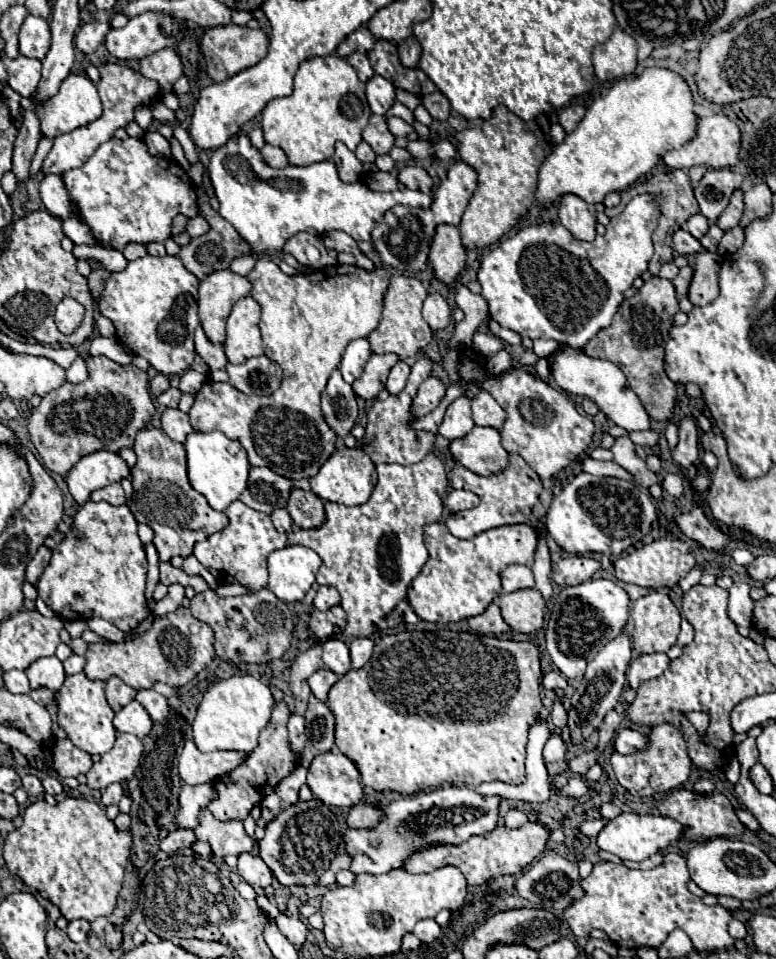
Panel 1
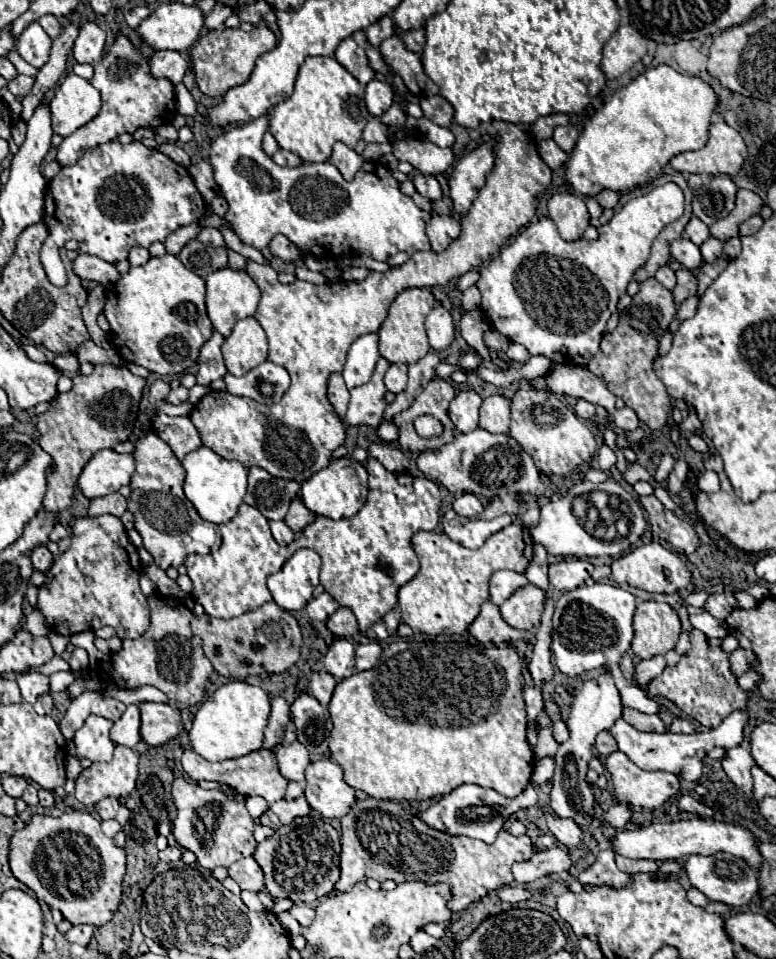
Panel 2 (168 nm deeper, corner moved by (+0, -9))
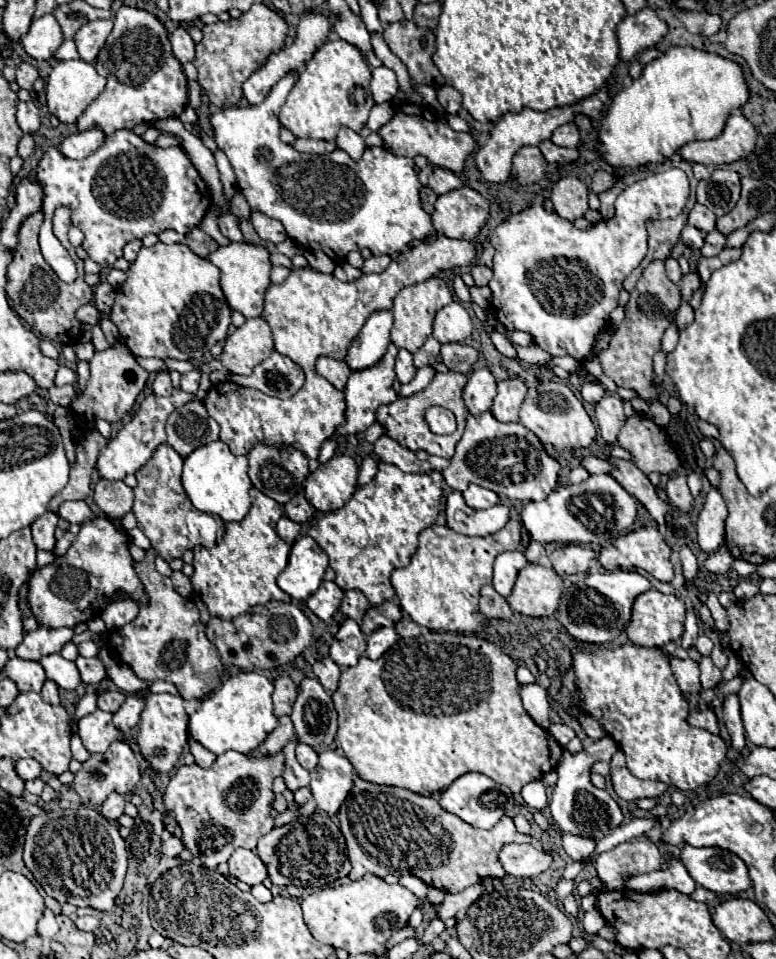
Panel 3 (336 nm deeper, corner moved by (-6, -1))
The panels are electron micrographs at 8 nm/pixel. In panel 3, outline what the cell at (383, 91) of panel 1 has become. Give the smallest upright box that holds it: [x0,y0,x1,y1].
[371,66,399,104]

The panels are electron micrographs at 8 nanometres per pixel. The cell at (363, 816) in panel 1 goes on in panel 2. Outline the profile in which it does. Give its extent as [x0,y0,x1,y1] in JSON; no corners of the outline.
[335,796,533,912]

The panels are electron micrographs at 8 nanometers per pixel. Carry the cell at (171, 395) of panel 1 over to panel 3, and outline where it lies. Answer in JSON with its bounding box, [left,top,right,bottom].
[181,370,199,392]

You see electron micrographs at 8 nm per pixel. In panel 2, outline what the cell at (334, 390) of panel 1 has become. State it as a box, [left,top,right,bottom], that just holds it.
[327,374,349,418]

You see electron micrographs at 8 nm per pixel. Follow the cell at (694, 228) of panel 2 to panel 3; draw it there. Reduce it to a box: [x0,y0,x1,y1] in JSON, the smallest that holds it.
[687,204,717,234]

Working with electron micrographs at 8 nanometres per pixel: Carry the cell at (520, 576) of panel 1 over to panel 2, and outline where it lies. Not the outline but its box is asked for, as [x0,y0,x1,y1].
[489,570,529,606]

